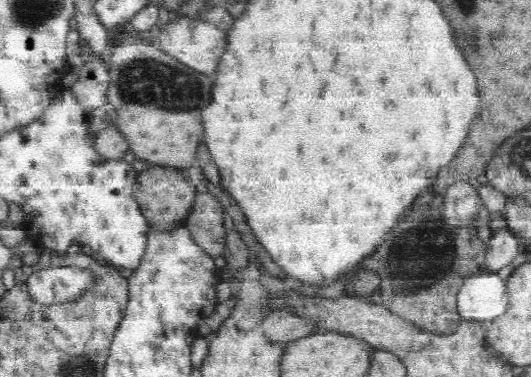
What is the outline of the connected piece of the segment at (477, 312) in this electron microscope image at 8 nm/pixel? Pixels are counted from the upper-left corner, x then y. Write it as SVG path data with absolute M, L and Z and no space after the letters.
M500 271L475 273L457 291L457 311L463 322L489 323L507 309L508 297Z

